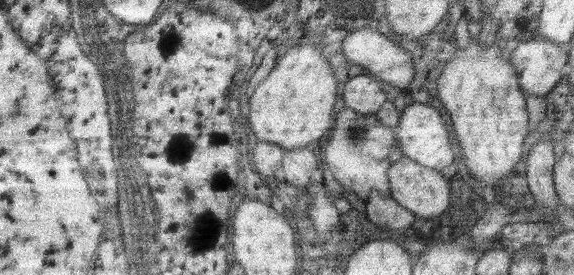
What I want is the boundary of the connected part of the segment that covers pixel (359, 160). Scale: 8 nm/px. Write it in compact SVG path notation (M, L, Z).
M345 107L335 115L323 155L321 167L327 168L331 177L341 185L345 192L351 191L359 200L366 201L369 192L375 191L383 198L390 198L387 169L390 162L387 156L395 141L391 128L379 123L375 114L359 115L352 109Z

